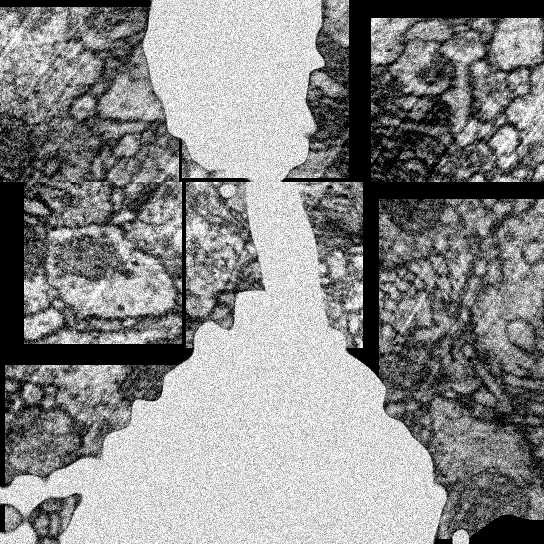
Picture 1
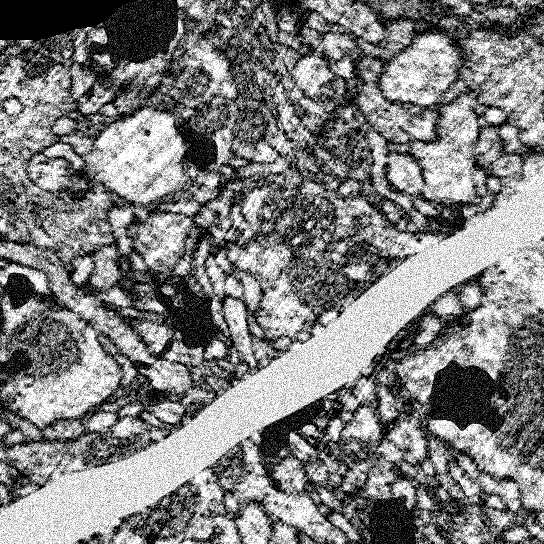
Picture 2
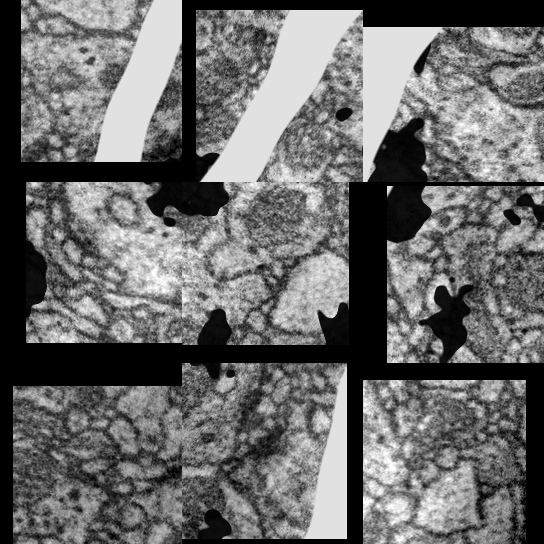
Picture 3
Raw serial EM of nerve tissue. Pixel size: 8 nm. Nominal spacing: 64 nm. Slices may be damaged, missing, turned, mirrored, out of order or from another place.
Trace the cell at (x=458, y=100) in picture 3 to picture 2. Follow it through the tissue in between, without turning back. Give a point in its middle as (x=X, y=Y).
(x=298, y=282)

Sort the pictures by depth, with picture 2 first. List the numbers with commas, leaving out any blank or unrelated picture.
2, 1, 3

